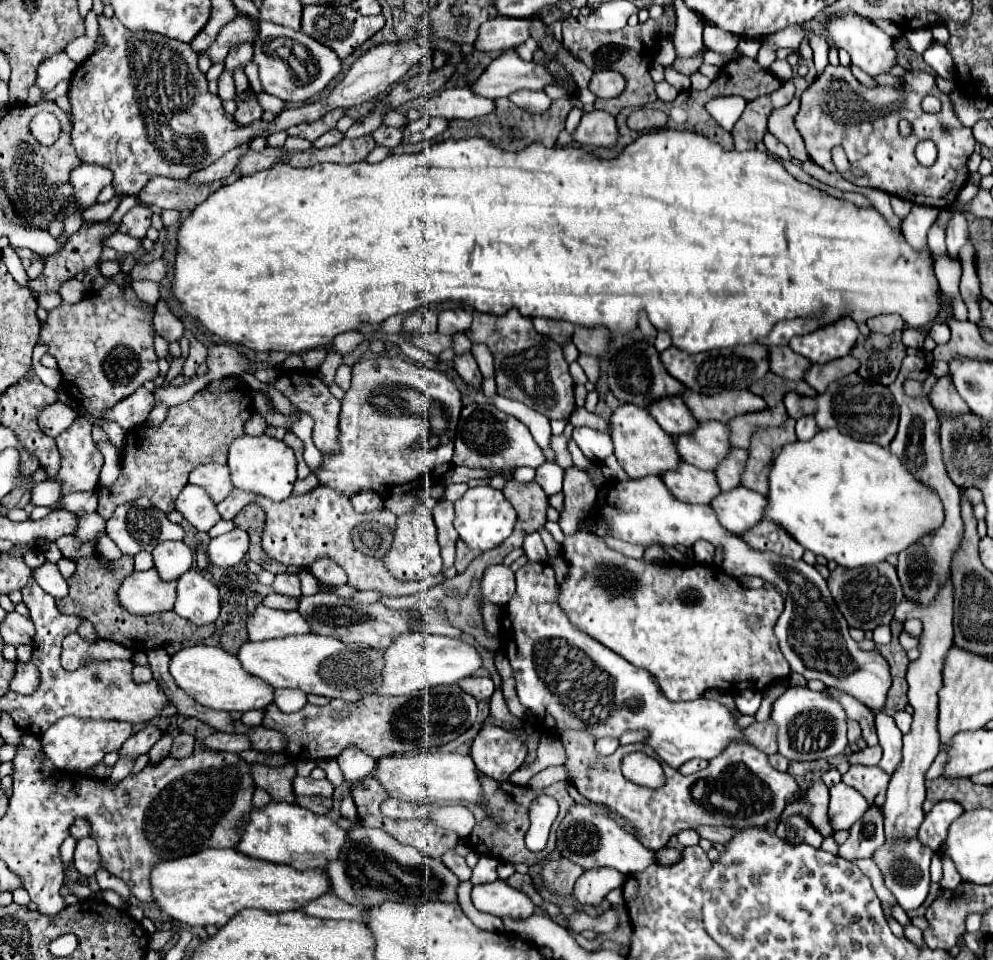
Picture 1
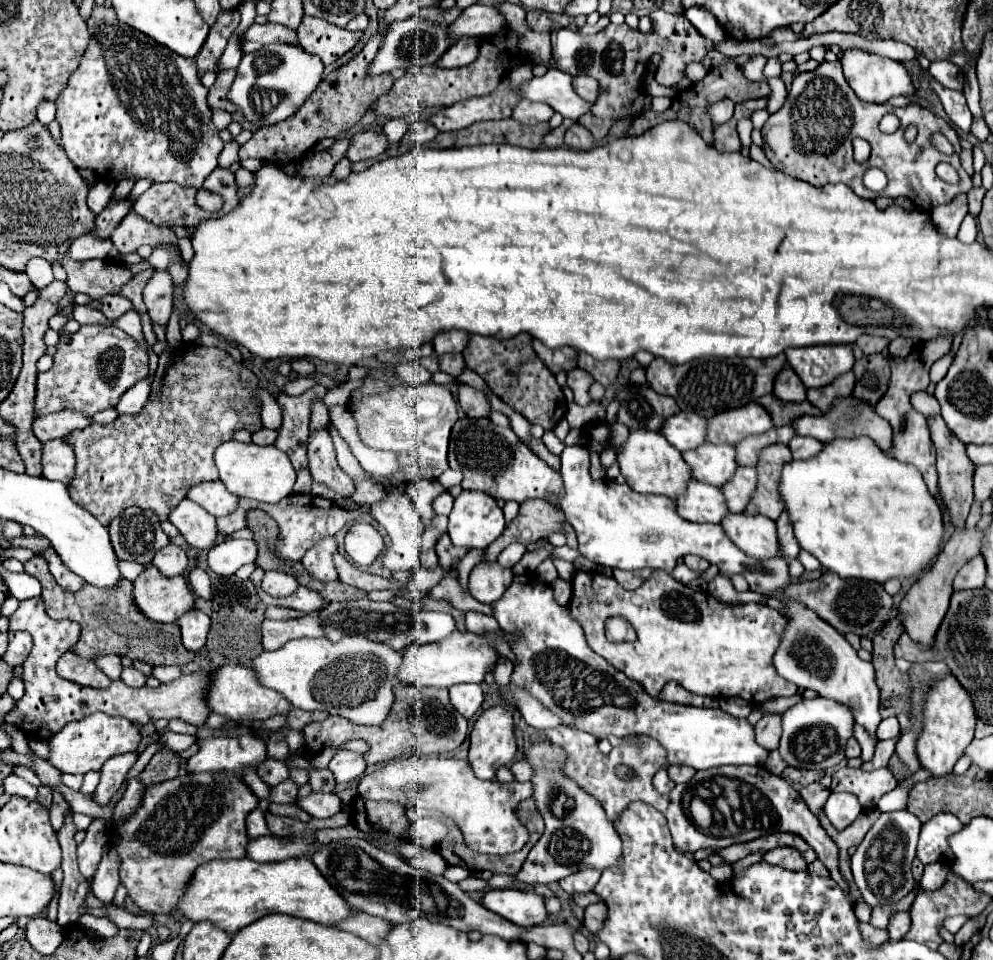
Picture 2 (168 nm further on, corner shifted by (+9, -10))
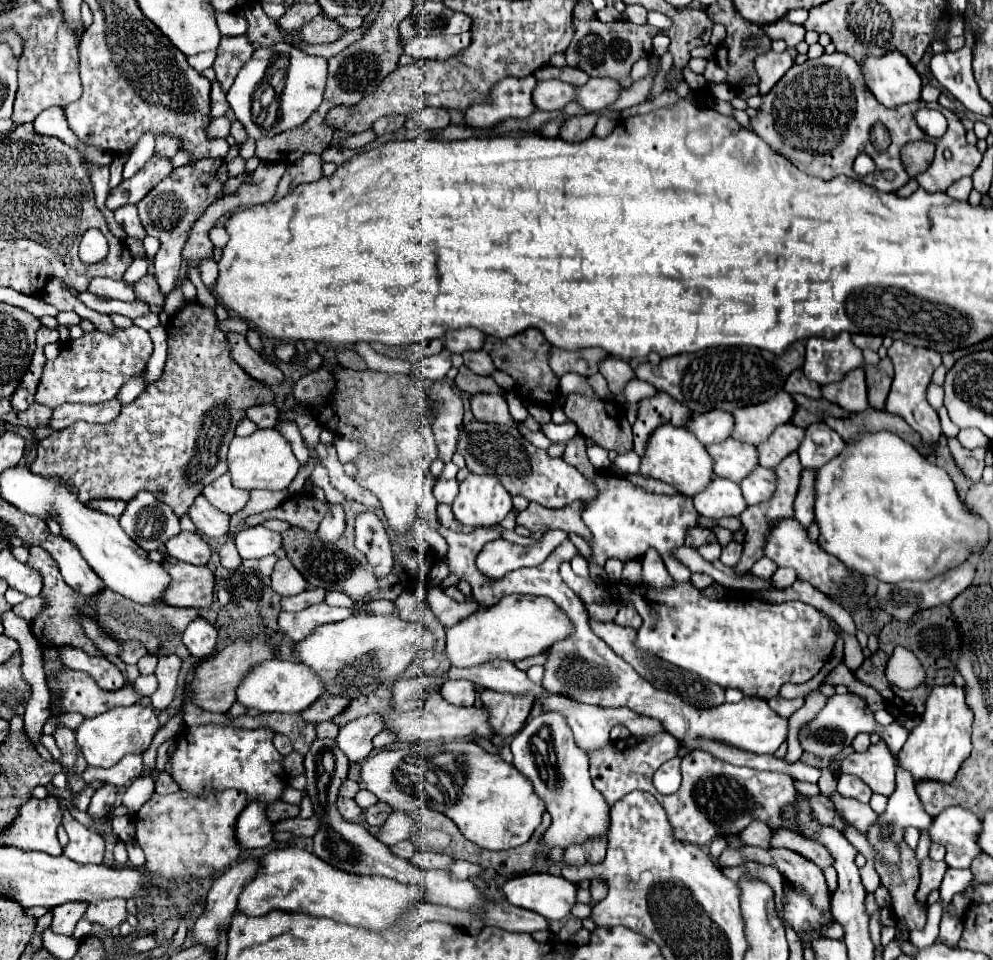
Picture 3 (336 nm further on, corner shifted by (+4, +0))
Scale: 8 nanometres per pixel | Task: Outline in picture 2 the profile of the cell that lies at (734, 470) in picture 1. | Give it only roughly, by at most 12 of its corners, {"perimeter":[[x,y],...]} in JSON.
{"perimeter":[[737,468],[723,494],[731,512],[743,512],[757,486],[755,468]]}

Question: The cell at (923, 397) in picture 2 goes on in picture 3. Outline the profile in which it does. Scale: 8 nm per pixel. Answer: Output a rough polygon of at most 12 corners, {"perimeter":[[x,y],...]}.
{"perimeter":[[944,406],[938,410],[942,432],[946,436],[956,436],[960,428],[952,424]]}

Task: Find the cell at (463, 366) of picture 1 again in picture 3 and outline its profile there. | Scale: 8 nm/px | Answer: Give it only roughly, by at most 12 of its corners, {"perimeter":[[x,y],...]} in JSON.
{"perimeter":[[474,394],[476,420],[516,426],[500,394]]}

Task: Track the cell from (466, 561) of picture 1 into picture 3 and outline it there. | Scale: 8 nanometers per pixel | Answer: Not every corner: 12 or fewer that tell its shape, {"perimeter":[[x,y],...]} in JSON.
{"perimeter":[[438,506],[438,520],[444,528],[464,532],[466,526],[456,522],[450,506]]}

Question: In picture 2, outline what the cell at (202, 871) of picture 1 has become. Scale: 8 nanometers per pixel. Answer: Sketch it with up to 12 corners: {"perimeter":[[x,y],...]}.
{"perimeter":[[311,858],[207,862],[177,910],[235,934],[357,912]]}

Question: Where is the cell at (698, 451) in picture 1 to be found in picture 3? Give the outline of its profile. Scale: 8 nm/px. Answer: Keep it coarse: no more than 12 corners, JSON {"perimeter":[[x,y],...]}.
{"perimeter":[[732,438],[710,444],[714,474],[736,484],[758,464],[756,448]]}

